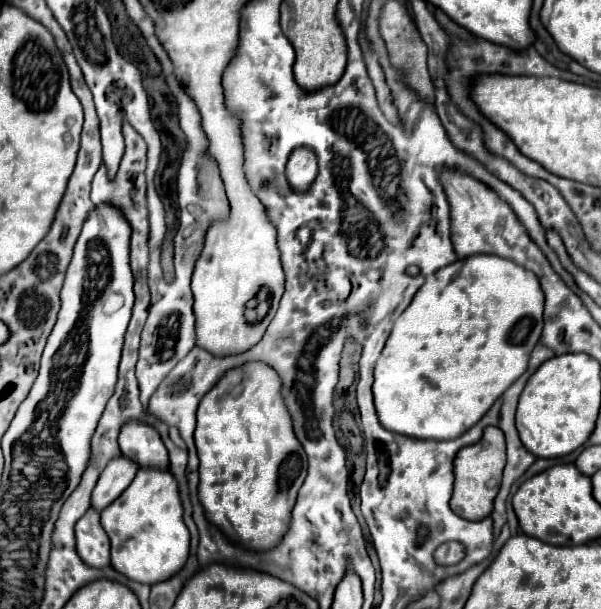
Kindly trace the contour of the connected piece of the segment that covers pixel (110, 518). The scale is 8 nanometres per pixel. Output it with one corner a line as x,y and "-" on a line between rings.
137,471
131,487
101,515
111,539
111,567
121,575
155,585
177,575
189,559
191,535
183,523
183,507
175,477
169,471

